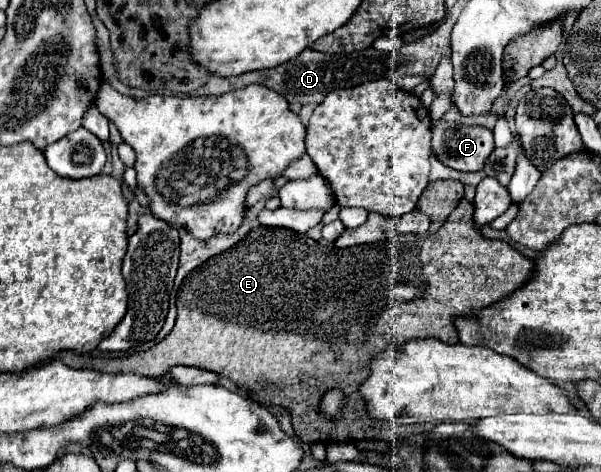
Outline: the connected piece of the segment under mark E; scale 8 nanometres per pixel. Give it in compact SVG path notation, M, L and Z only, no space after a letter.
M462 199L460 205L450 213L450 217L444 221L444 225L432 235L432 233L408 233L408 235L398 235L394 239L384 239L372 245L356 245L356 247L348 247L348 249L336 249L334 245L326 245L326 243L318 243L312 241L308 235L302 233L294 233L290 229L282 229L282 227L262 227L256 221L256 209L248 207L244 213L244 221L238 227L238 231L230 233L230 235L214 235L210 239L194 239L188 231L184 231L184 227L178 229L180 233L180 267L178 267L178 277L182 277L182 285L178 289L176 295L176 305L178 305L178 319L174 329L170 331L170 335L160 341L156 347L152 347L150 351L144 353L136 353L132 357L126 359L106 359L106 357L80 357L74 351L62 351L58 353L54 359L62 359L66 365L72 365L74 369L98 369L102 373L140 373L140 375L148 375L148 377L160 377L164 373L168 373L174 365L192 365L192 367L200 367L200 369L210 369L218 375L224 375L228 379L232 379L234 383L238 383L240 387L244 387L246 391L254 391L256 399L260 403L266 403L266 399L298 399L298 395L302 395L302 399L310 399L310 403L314 403L314 395L324 395L330 389L340 389L346 399L350 401L354 393L358 393L356 389L360 387L360 383L364 381L364 377L368 375L366 365L370 363L372 355L384 351L390 343L408 343L412 339L426 339L426 337L436 337L444 343L456 343L458 341L458 333L456 327L452 323L452 319L460 313L474 313L478 309L484 309L486 305L492 305L498 299L508 297L510 293L514 293L518 287L522 287L522 283L528 281L528 275L532 273L532 261L526 259L524 255L520 255L516 249L512 249L508 243L504 241L490 241L484 239L472 223L472 203L468 199Z

